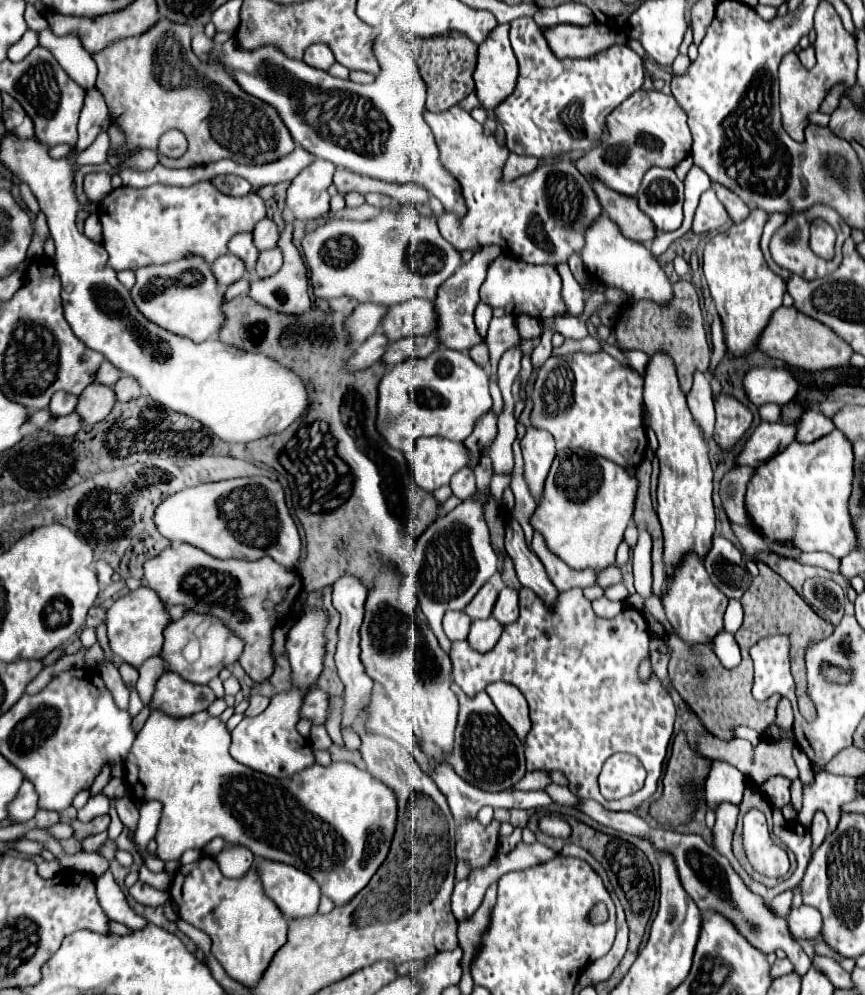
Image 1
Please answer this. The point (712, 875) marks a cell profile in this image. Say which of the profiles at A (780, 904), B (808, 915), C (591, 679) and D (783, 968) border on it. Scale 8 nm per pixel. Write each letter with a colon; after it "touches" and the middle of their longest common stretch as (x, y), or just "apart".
A: touches (773, 912)
B: touches (789, 930)
C: touches (604, 806)
D: touches (791, 963)

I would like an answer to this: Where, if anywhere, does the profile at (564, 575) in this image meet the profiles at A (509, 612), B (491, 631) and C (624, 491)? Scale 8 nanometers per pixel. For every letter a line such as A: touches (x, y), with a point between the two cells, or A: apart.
A: apart
B: apart
C: touches (560, 558)

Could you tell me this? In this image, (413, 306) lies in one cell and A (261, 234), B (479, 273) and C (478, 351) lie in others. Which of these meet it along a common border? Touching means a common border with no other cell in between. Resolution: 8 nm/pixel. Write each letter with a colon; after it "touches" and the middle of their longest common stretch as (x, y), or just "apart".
A: apart
B: touches (434, 317)
C: apart

